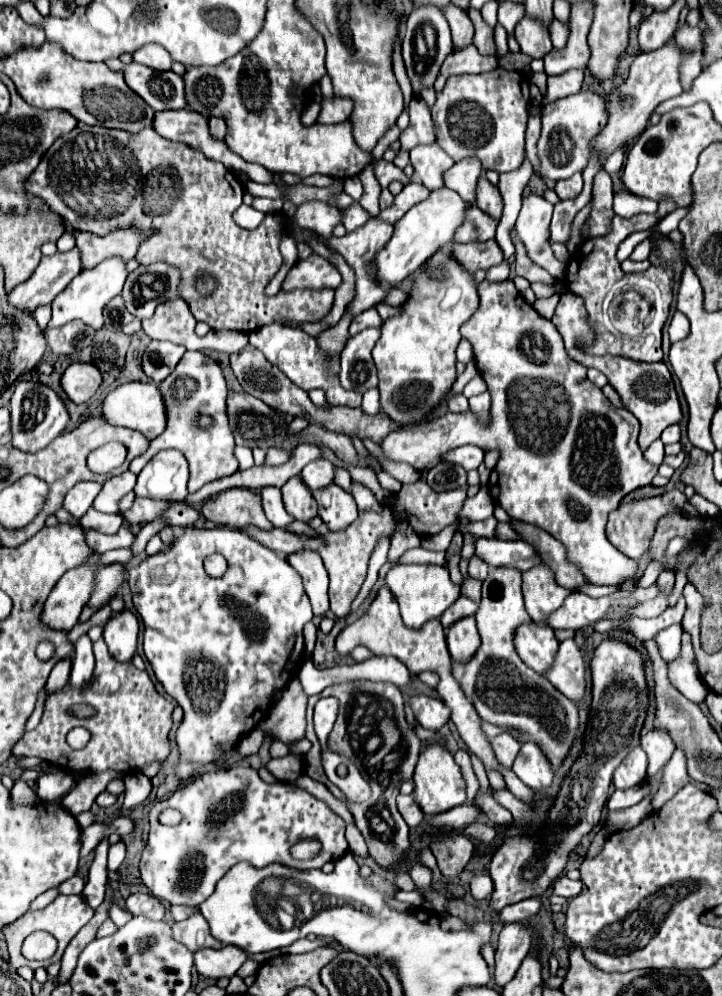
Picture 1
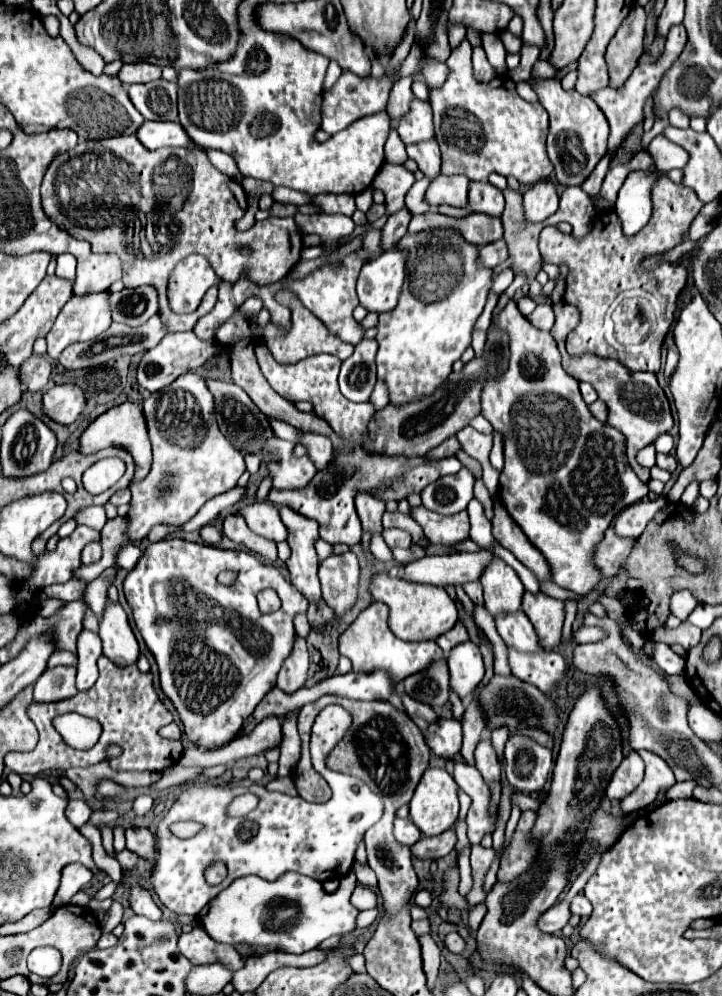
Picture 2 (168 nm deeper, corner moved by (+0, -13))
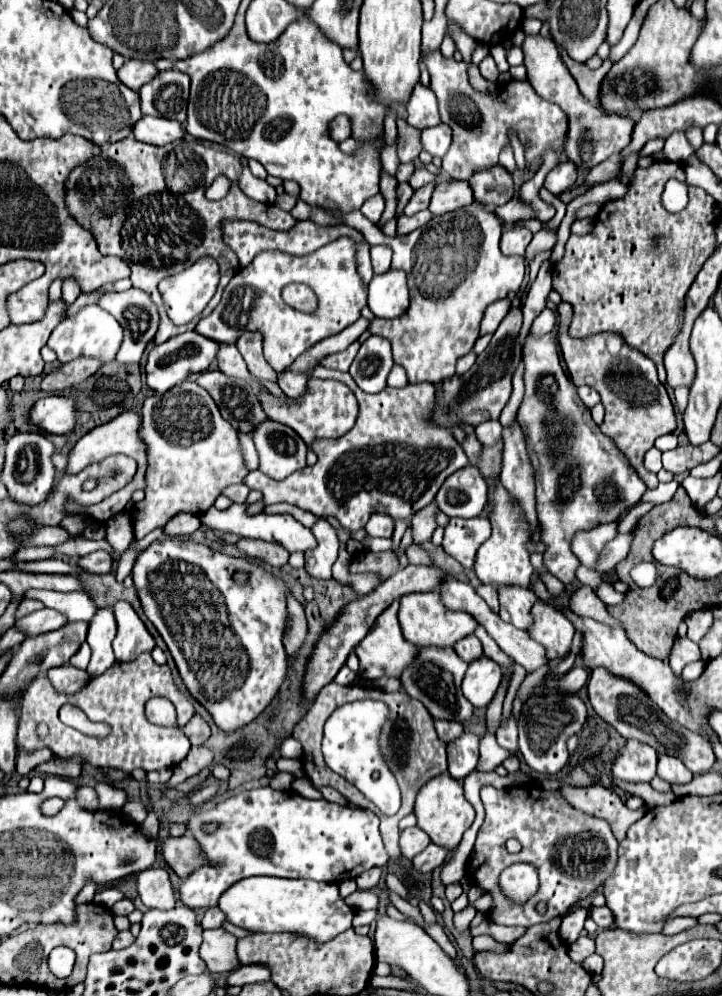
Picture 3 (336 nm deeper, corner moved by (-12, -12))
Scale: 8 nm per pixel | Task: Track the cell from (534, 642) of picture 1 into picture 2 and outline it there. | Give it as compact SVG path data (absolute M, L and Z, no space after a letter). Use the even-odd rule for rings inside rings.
M522 611L498 613L494 617L494 621L496 621L496 629L506 645L512 645L514 649L520 649L520 651L540 649L536 631L534 631L530 619Z

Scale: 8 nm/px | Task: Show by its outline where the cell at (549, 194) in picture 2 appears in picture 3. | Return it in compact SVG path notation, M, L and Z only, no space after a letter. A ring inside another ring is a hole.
M568 160L568 162L556 166L554 170L550 170L550 174L546 176L544 188L558 198L562 192L570 190L574 186L574 182L576 182L576 166Z

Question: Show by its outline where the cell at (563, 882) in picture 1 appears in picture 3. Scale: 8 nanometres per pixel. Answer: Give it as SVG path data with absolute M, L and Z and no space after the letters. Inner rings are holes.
M590 906L590 918L600 926L600 928L612 928L612 912L606 906Z

